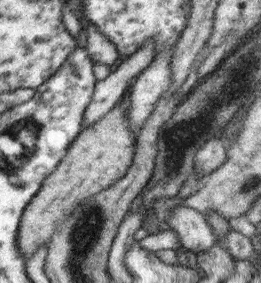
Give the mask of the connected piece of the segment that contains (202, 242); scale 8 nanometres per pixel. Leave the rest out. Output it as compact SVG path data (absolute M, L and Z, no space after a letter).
M182 204L177 206L167 220L170 230L178 233L183 249L193 253L208 251L215 245L215 234L205 216Z

